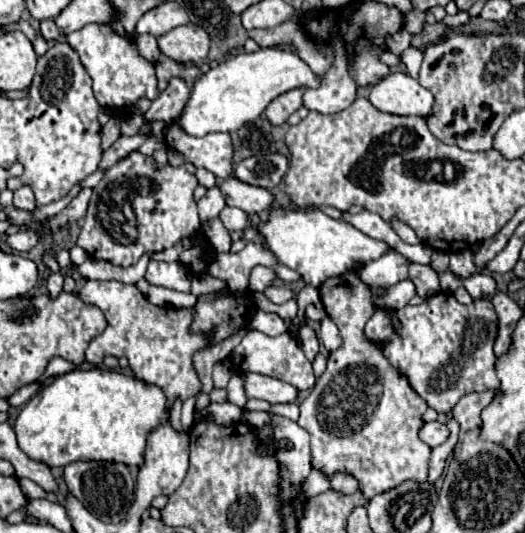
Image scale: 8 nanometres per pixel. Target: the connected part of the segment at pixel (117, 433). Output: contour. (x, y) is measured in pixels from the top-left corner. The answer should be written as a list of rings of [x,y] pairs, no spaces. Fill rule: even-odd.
[[[110,368],[72,370],[44,386],[16,420],[18,446],[38,462],[64,466],[76,460],[122,462],[142,466],[148,434],[170,418],[168,398],[160,386]]]

